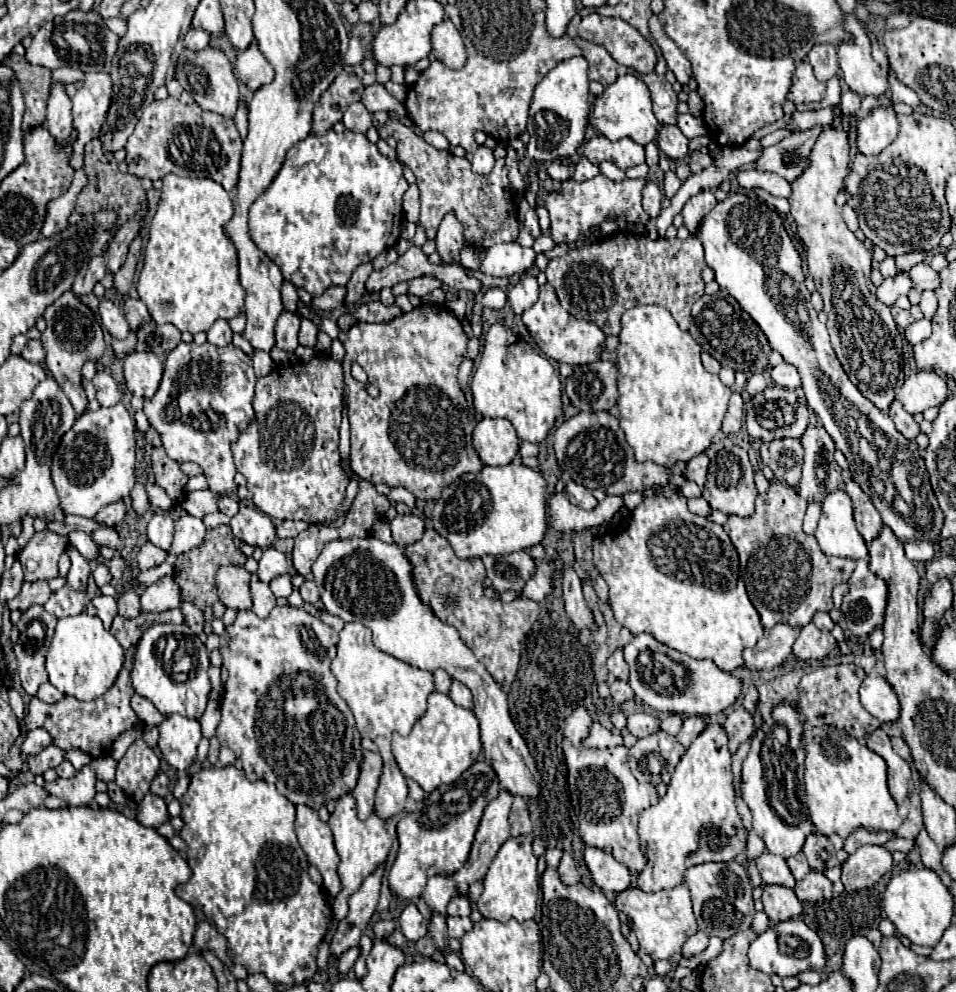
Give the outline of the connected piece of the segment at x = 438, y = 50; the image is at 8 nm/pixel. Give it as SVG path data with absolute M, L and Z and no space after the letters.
M448 17L442 23L438 23L438 27L434 27L432 31L432 53L450 69L458 69L466 63L462 37Z

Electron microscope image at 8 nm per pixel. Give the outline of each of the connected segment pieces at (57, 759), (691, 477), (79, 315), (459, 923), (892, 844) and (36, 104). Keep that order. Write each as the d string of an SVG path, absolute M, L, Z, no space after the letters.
M48 745L44 751L40 751L38 755L34 757L28 757L28 765L30 765L30 771L34 775L42 775L46 769L54 769L58 767L60 763L64 761L64 751L56 745Z
M706 453L696 455L694 459L690 459L690 461L688 461L688 469L686 469L684 477L686 477L688 481L694 481L698 487L704 487L704 483L706 483L708 463L710 463L710 457L708 457Z
M66 291L62 297L58 297L52 305L46 307L44 319L48 323L46 331L42 333L42 343L46 349L46 367L50 369L50 373L62 387L62 391L72 401L76 415L82 415L88 405L88 399L86 399L86 393L80 383L80 377L82 377L80 369L82 369L84 361L98 361L102 357L102 353L104 353L102 329L94 317L94 313L84 303L80 303L80 299L76 295L72 295L70 291Z
M448 917L448 937L460 939L464 933L468 933L472 929L472 921L470 919L462 919L462 917Z
M893 838L887 843L883 845L887 850L894 852L894 851L901 851L901 852L908 852L912 850L915 846L915 840L908 840L905 838Z
M8 55L6 67L10 67L22 87L26 111L24 111L24 121L22 129L32 131L34 127L40 127L46 119L46 101L50 95L50 69L46 67L34 67L26 63L24 57L20 55Z

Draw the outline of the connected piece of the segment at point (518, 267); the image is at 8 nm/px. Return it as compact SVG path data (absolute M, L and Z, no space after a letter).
M516 241L498 243L486 249L486 257L482 259L480 271L492 277L506 277L512 273L524 273L534 267L536 253L532 249L520 247Z

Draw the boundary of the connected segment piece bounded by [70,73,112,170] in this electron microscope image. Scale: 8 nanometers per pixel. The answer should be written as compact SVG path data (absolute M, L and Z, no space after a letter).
M86 73L82 87L72 97L74 131L78 133L70 156L70 165L74 170L83 167L85 145L98 135L106 121L110 97L112 81L108 73Z

